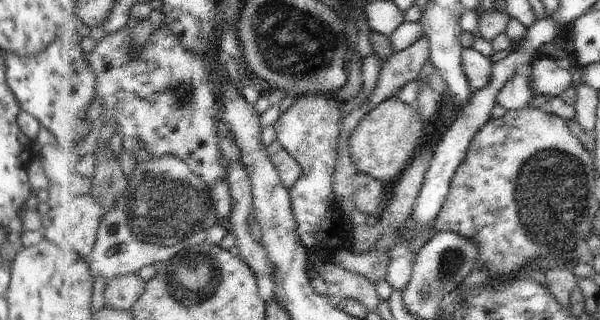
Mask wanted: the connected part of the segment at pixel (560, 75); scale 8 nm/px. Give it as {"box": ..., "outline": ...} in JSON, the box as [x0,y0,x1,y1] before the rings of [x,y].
{"box":[530,57,577,98],"outline":[[[552,57],[536,61],[531,72],[530,89],[534,96],[545,95],[549,98],[561,96],[577,79],[573,69],[561,69]]]}

